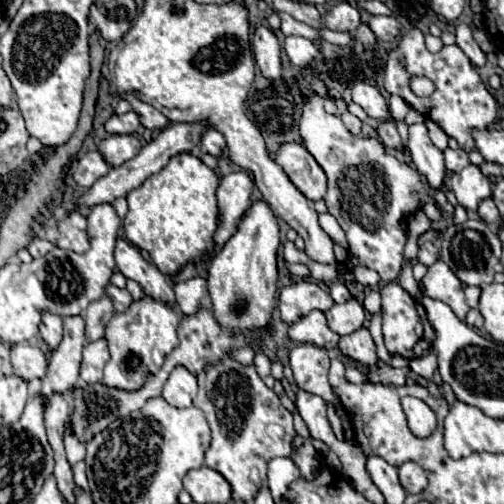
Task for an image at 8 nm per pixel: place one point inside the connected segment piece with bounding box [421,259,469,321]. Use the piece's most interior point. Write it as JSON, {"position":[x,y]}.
{"position":[440,283]}

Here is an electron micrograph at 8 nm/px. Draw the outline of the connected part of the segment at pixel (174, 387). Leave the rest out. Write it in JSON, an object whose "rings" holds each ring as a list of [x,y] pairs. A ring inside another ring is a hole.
{"rings":[[[177,365],[169,379],[163,385],[163,393],[167,403],[175,407],[189,407],[193,403],[193,397],[197,395],[197,379],[193,373],[189,373],[183,365]]]}

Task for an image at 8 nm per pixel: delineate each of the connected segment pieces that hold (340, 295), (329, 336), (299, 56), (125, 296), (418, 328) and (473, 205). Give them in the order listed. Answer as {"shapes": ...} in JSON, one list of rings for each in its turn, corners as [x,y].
{"shapes":[[[[335,281],[335,283],[331,283],[331,297],[333,297],[335,303],[345,303],[347,299],[351,299],[351,293],[345,287],[345,283]]],[[[311,311],[289,327],[289,337],[295,343],[313,343],[323,349],[337,347],[339,335],[327,327],[327,319],[321,311]]],[[[286,37],[283,47],[291,63],[301,71],[305,71],[317,55],[317,47],[313,45],[313,41],[303,37]]],[[[109,285],[109,287],[107,287],[107,295],[113,299],[117,313],[127,311],[127,307],[133,303],[129,291],[127,291],[127,289],[119,289],[119,287],[115,287],[115,285]]],[[[389,283],[381,289],[383,297],[383,337],[385,337],[385,347],[391,357],[401,355],[405,359],[417,359],[421,357],[435,339],[435,331],[431,329],[427,321],[427,313],[423,305],[413,299],[399,283]]],[[[467,165],[463,171],[453,173],[451,189],[459,205],[471,211],[477,211],[479,201],[491,197],[491,181],[475,165]]]]}

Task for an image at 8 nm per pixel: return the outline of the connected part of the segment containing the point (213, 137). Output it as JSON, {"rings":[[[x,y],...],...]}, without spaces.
{"rings":[[[207,129],[205,135],[201,137],[201,151],[203,153],[209,153],[213,157],[221,157],[223,151],[225,151],[225,147],[227,145],[225,145],[223,135],[219,131],[215,131],[215,129]]]}

